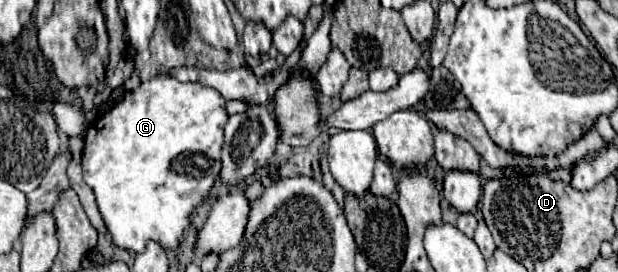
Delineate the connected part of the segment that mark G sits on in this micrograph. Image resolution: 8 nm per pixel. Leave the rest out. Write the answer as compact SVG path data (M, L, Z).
M162 74L162 76L156 76L148 82L142 82L138 88L134 90L128 90L124 92L122 100L110 110L106 112L96 124L92 124L86 132L86 138L84 138L84 152L82 152L82 166L84 166L84 182L94 190L96 194L96 204L98 204L98 210L104 218L104 224L112 236L112 242L118 246L118 248L124 248L124 250L134 250L134 252L142 252L146 242L148 240L156 240L158 244L162 244L164 248L178 248L180 240L182 240L182 234L184 230L190 226L190 212L194 210L194 206L198 206L208 190L212 188L214 180L218 178L220 174L220 168L222 168L222 162L220 162L220 148L222 148L222 142L224 142L224 126L228 122L228 114L226 114L226 100L212 88L206 88L202 84L192 84L192 82L178 82L176 78L168 76L168 74Z

